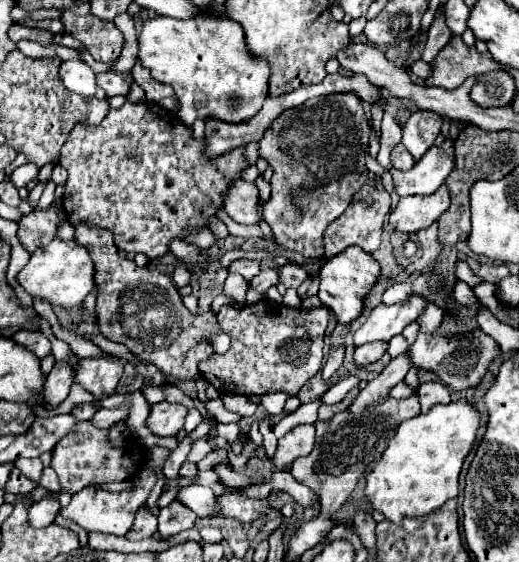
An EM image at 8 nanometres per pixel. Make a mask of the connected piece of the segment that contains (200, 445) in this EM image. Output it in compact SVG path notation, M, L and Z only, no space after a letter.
M202 438L202 440L198 440L198 442L192 444L192 450L190 450L190 454L188 454L186 460L198 464L198 462L200 462L206 454L210 454L210 452L212 452L212 448L206 444L206 438Z

